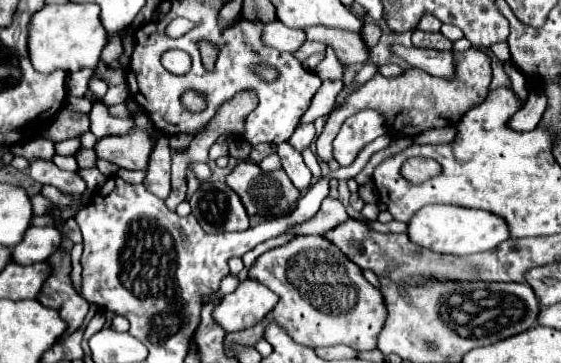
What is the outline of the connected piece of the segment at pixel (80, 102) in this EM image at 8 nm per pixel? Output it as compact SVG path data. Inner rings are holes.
M67 97L65 107L73 109L73 111L89 113L89 111L91 111L91 99L87 99L87 97Z

